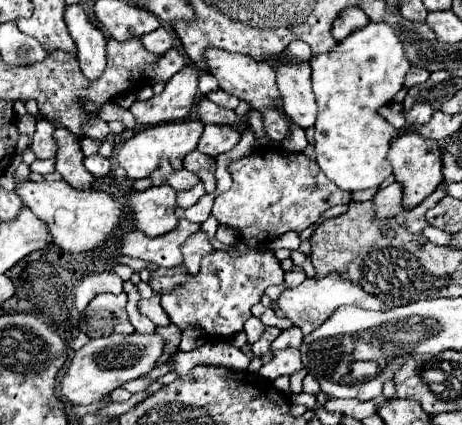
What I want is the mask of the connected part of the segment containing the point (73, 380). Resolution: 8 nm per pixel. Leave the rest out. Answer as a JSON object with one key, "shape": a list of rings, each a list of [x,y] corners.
{"shape":[[[129,333],[129,335],[111,335],[111,337],[91,339],[85,347],[75,351],[69,363],[71,365],[69,373],[61,381],[61,397],[63,401],[71,405],[97,403],[105,395],[109,395],[113,389],[153,371],[163,355],[163,349],[165,349],[165,339],[157,333],[153,335]]]}

